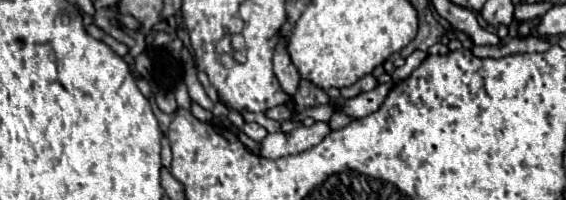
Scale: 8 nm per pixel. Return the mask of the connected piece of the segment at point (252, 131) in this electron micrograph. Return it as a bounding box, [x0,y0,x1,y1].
[243,123,267,141]

